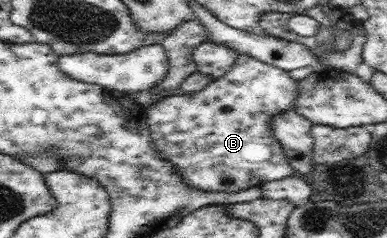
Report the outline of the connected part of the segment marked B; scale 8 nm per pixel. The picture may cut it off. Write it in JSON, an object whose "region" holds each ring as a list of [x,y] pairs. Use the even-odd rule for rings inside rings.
{"region":[[[239,54],[231,69],[197,93],[175,93],[147,108],[147,125],[158,152],[169,160],[188,186],[206,192],[238,192],[261,183],[297,175],[281,144],[273,137],[270,123],[278,113],[294,109],[298,82],[288,71],[247,54]]]}

